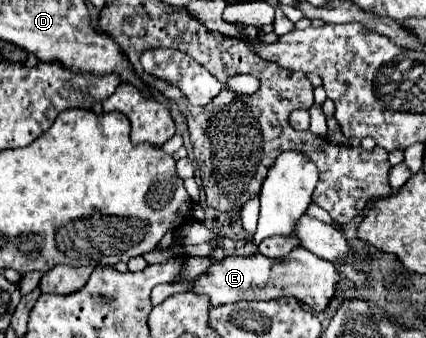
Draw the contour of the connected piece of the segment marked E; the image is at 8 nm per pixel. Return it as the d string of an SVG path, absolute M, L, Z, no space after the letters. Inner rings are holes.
M296 247L282 259L268 259L260 253L246 257L228 255L224 259L218 259L208 267L208 271L204 271L192 281L190 291L210 297L212 307L242 299L268 301L278 297L296 297L298 301L308 303L314 311L324 311L328 307L328 301L336 293L336 283L338 283L338 273L330 261L316 257L304 247Z

